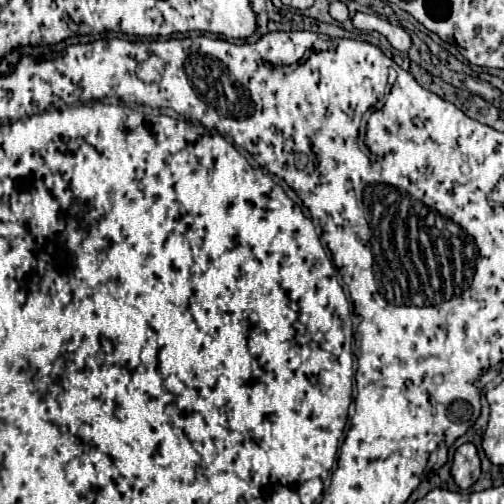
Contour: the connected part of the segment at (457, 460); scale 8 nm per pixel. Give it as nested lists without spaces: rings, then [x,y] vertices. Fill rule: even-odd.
[[[463,444],[457,448],[453,456],[453,466],[451,466],[453,480],[459,488],[467,490],[473,486],[473,482],[481,474],[481,462],[477,456],[477,448],[473,444]]]

